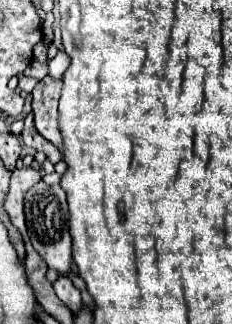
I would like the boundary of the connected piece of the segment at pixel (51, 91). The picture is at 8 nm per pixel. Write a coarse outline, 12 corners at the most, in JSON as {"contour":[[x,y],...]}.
{"contour":[[42,78],[32,92],[36,130],[62,150],[60,80]]}

